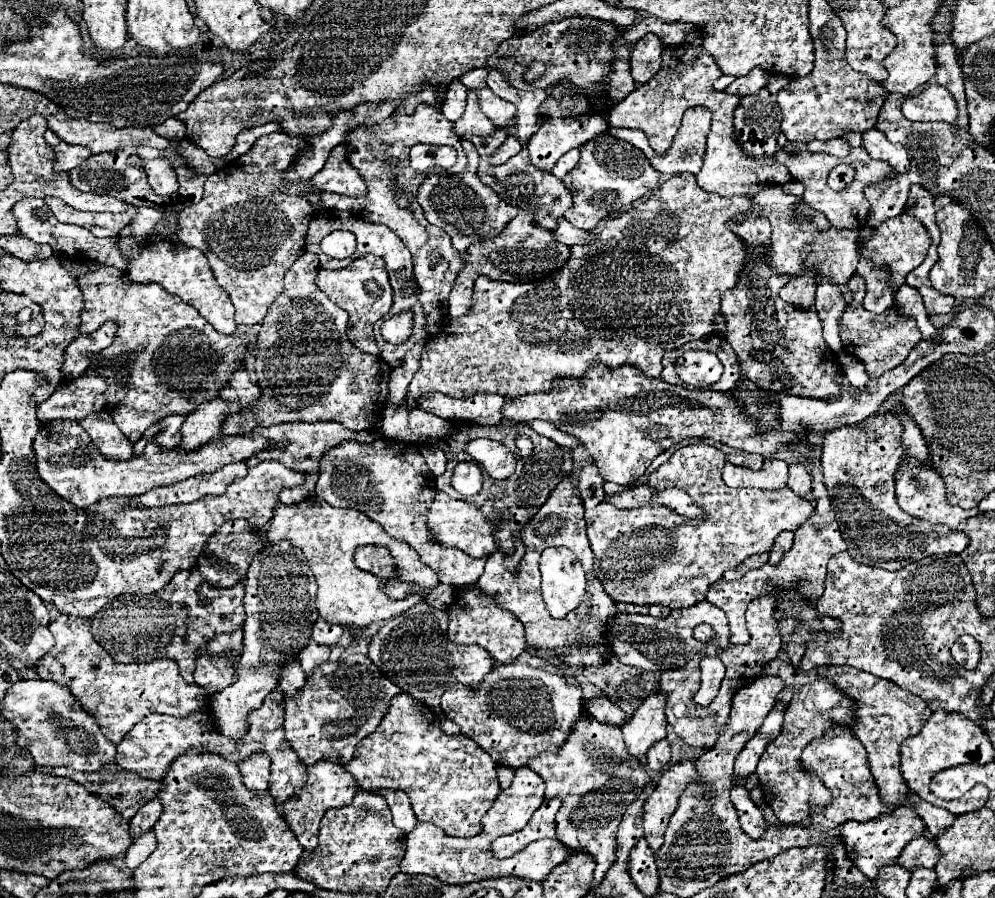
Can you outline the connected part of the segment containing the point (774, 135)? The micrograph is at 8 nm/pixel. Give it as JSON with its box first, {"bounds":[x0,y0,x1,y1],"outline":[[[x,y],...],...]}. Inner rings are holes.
{"bounds":[734,75,792,161],"outline":[[[770,75],[768,83],[758,91],[758,93],[752,93],[752,95],[744,95],[740,97],[740,103],[734,111],[734,127],[736,127],[736,137],[738,137],[738,143],[742,145],[742,149],[760,159],[760,161],[766,161],[770,159],[776,151],[778,151],[778,135],[780,135],[780,123],[782,123],[782,111],[776,103],[776,95],[778,91],[782,91],[782,87],[788,87],[792,79],[786,79],[784,75]]]}

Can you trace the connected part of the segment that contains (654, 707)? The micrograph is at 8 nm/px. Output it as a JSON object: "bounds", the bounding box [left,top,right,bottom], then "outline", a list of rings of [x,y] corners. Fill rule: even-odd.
{"bounds":[622,689,666,761],"outline":[[[654,689],[642,705],[634,711],[634,715],[622,725],[624,741],[630,751],[640,761],[646,761],[646,751],[650,745],[666,737],[666,695],[660,689]]]}

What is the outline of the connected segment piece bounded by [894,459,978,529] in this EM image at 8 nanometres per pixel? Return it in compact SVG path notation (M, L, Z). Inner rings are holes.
M904 459L894 475L894 485L896 485L896 499L898 505L920 519L926 519L930 523L938 523L938 525L948 525L952 529L956 529L962 521L966 521L968 517L974 517L978 513L978 509L960 509L948 503L948 495L946 495L946 487L942 483L942 475L938 469L932 467L930 461L922 463L922 467L918 467L918 463L914 463L914 459Z

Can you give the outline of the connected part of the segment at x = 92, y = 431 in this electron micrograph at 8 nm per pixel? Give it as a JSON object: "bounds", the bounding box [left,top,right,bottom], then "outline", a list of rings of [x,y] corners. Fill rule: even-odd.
{"bounds":[80,411,132,459],"outline":[[[96,411],[80,421],[92,441],[100,447],[100,451],[108,459],[130,459],[132,457],[132,443],[118,431],[118,425],[110,419],[108,411]]]}

